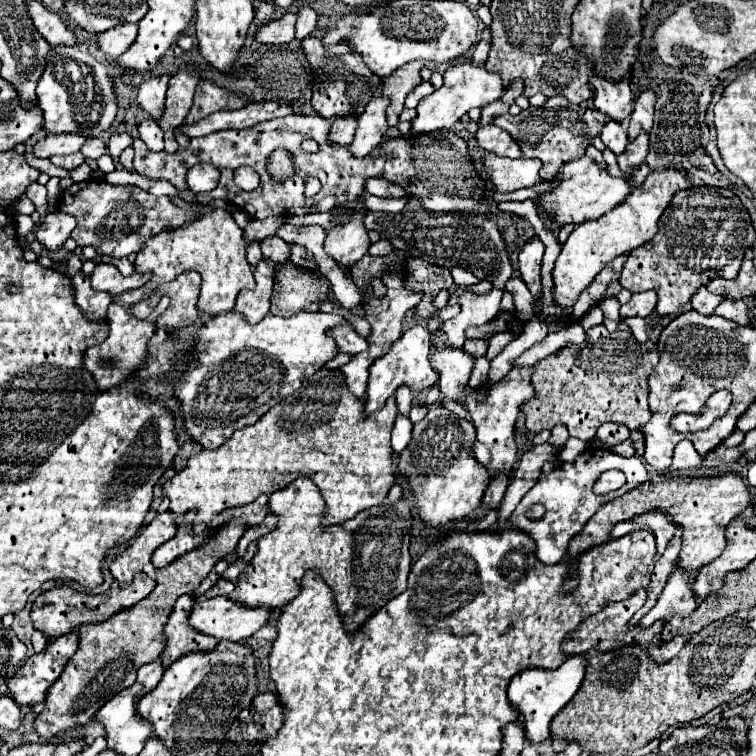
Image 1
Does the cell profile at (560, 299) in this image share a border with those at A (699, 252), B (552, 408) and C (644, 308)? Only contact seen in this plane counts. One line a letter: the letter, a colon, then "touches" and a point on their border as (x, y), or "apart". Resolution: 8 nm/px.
A: touches (658, 220)
B: apart
C: apart

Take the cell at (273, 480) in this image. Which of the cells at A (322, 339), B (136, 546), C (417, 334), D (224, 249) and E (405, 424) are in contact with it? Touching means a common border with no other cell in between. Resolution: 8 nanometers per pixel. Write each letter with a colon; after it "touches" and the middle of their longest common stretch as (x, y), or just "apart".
A: touches (233, 433)
B: touches (173, 512)
C: touches (376, 410)
D: apart
E: touches (390, 433)

